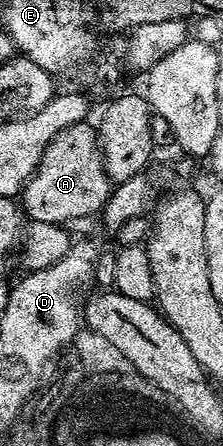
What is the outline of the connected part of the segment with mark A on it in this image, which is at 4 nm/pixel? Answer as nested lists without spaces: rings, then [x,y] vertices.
[[[91,122],[75,123],[62,133],[58,133],[46,145],[46,153],[42,153],[42,161],[38,161],[36,171],[28,178],[22,192],[22,210],[31,222],[50,222],[71,225],[75,219],[84,219],[87,215],[103,212],[106,201],[112,193],[113,182],[108,178],[104,168],[104,157],[100,147],[98,131]]]

